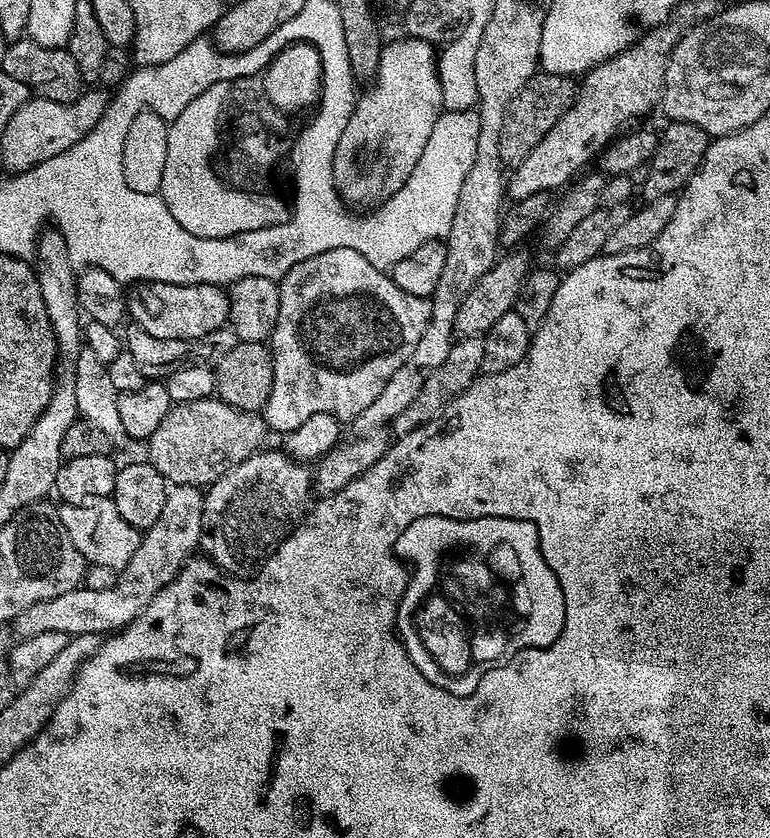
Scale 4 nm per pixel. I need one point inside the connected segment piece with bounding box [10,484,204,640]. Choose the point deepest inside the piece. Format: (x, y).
(165, 547)

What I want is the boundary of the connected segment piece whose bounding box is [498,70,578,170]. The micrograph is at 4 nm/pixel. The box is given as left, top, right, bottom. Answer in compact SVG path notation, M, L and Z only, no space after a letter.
M537 70L530 77L526 86L522 86L522 90L518 90L518 94L510 102L508 113L502 122L502 138L498 142L498 150L505 169L517 168L526 154L530 154L530 150L534 150L534 146L538 146L538 142L546 138L550 126L554 126L554 122L558 122L558 118L566 114L566 110L576 99L577 91L577 85L571 76Z

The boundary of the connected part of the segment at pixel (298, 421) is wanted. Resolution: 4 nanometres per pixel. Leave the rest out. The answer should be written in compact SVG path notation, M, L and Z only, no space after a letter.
M339 248L338 250L326 250L322 254L314 254L288 269L288 272L279 281L279 286L278 322L270 337L274 382L270 390L270 398L262 409L262 415L265 425L269 429L272 431L273 428L274 431L281 432L281 434L298 430L298 426L302 426L302 422L306 418L310 418L310 414L330 414L341 422L355 421L356 416L362 414L362 410L366 410L366 406L370 406L370 402L374 402L374 398L378 398L382 386L386 386L386 382L390 382L394 370L398 370L398 366L402 366L402 362L406 362L406 358L410 358L410 354L414 354L414 346L418 346L418 338L422 338L422 330L426 330L426 322L430 322L431 299L406 294L406 290L402 290L402 286L393 282L391 275L385 269L370 266L370 262L366 262L366 258L362 258L362 254L358 254L358 250Z

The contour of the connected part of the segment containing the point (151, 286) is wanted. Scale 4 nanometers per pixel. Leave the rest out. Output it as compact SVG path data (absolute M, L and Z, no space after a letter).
M157 280L133 283L126 292L126 312L131 323L154 338L193 340L229 323L228 293L219 284L171 284Z

